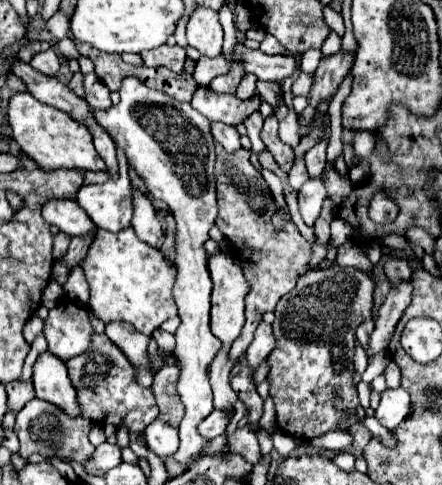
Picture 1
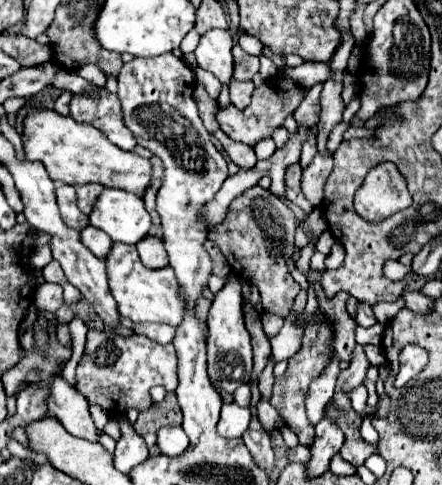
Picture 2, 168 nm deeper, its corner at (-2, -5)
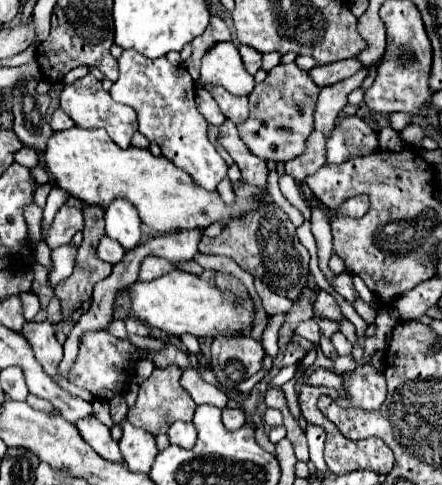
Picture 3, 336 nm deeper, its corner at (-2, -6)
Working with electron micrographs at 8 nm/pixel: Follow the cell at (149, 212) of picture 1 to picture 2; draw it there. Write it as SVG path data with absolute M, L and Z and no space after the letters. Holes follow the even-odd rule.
M146 235L144 239L140 239L136 243L138 247L138 253L140 253L140 259L146 267L152 267L152 269L160 269L160 267L166 267L168 265L168 255L166 255L166 249L164 249L164 243L160 237L156 235Z

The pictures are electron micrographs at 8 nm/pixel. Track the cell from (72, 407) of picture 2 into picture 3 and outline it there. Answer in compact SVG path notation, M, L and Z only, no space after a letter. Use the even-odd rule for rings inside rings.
M86 418L86 420L78 420L76 428L80 432L80 436L98 452L102 454L102 458L110 460L110 462L122 462L122 452L118 448L118 442L110 436L110 428L104 426L100 420L96 418Z

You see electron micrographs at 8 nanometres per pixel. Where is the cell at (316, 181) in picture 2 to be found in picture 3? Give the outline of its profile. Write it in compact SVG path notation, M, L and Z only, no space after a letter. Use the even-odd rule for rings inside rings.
M346 116L332 130L326 144L326 162L342 164L356 156L368 156L378 150L378 134L358 116Z

